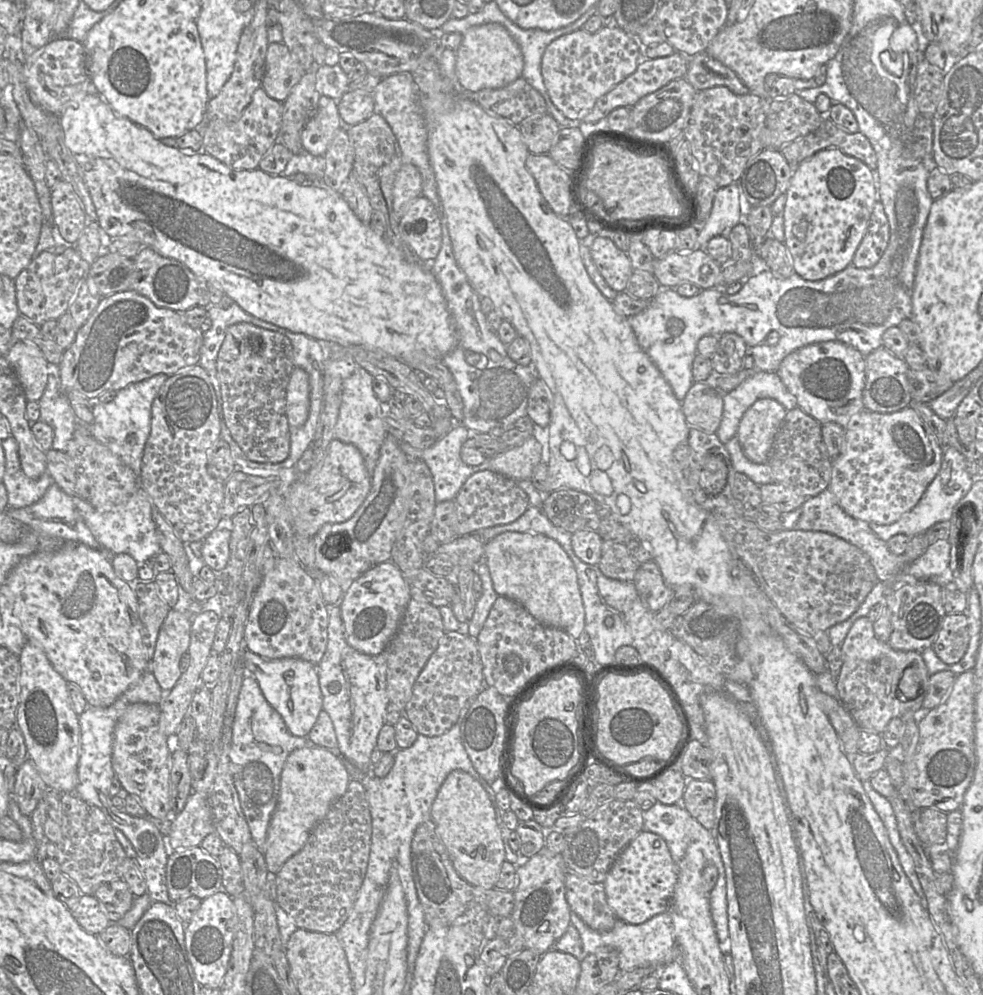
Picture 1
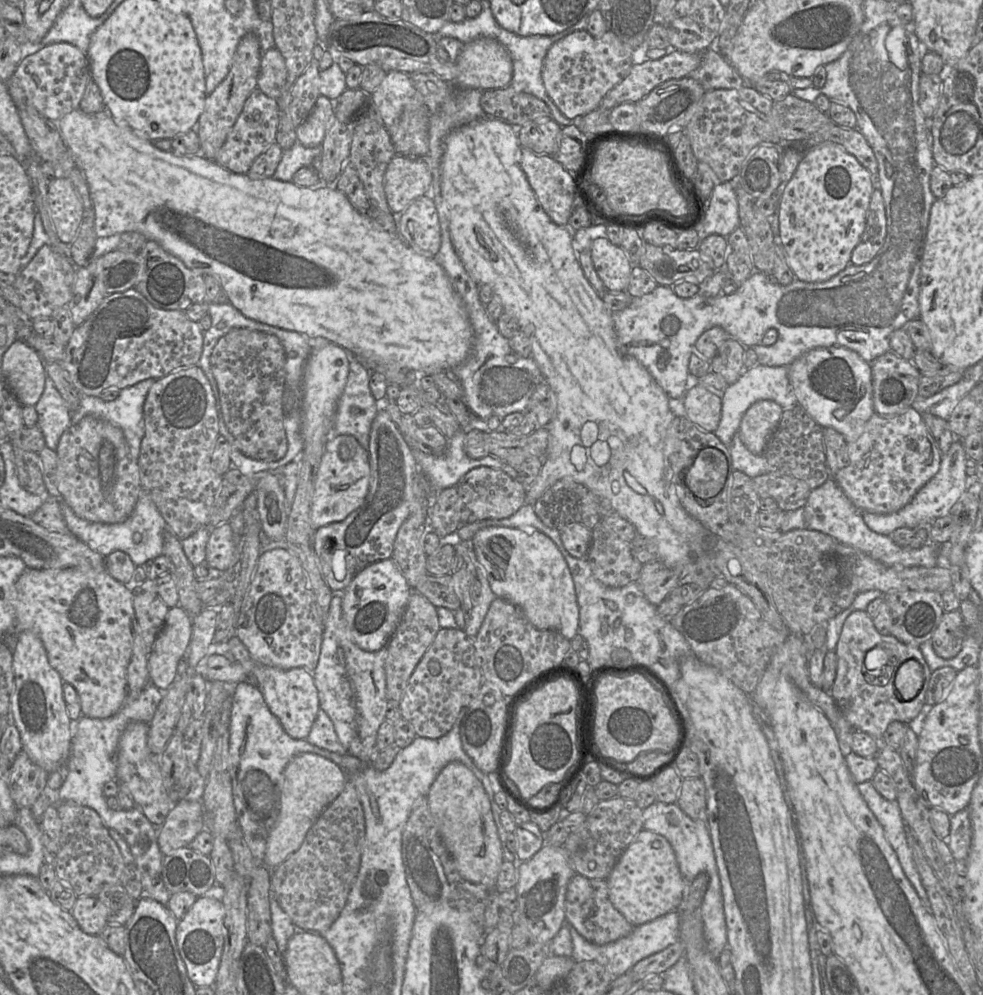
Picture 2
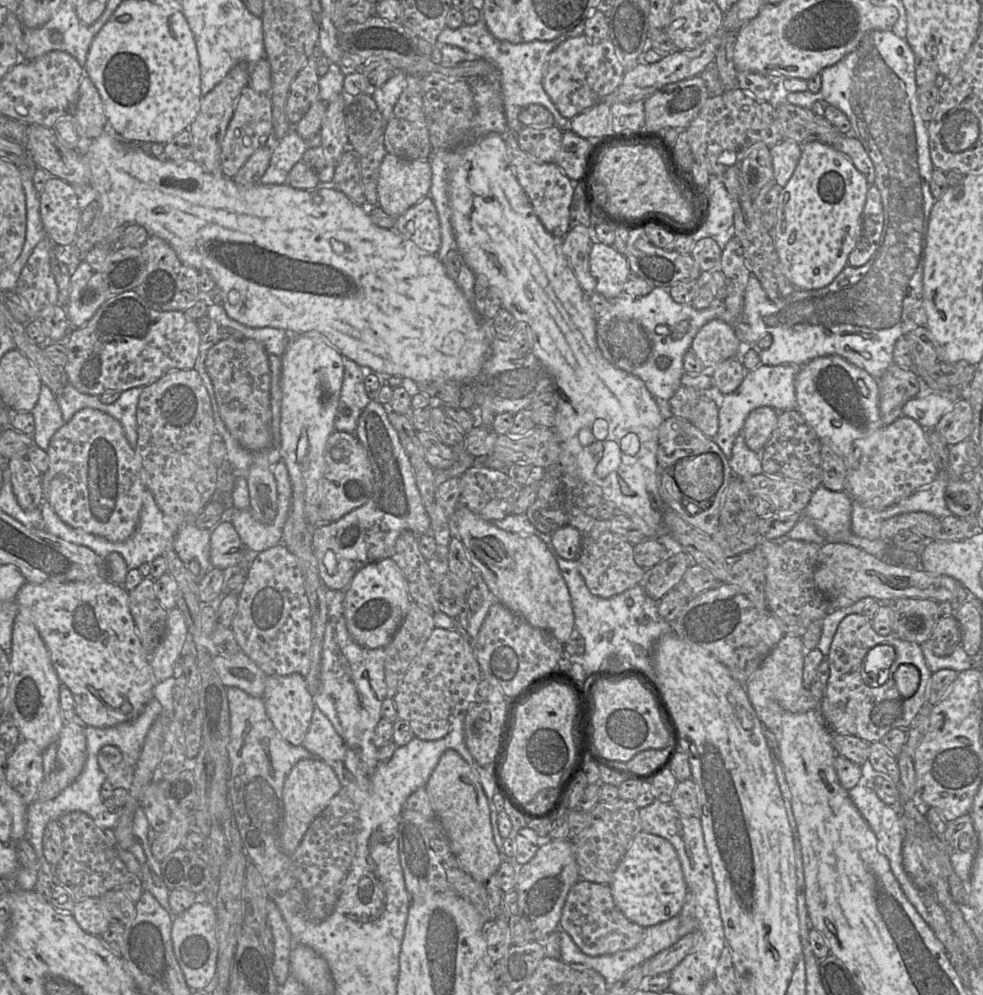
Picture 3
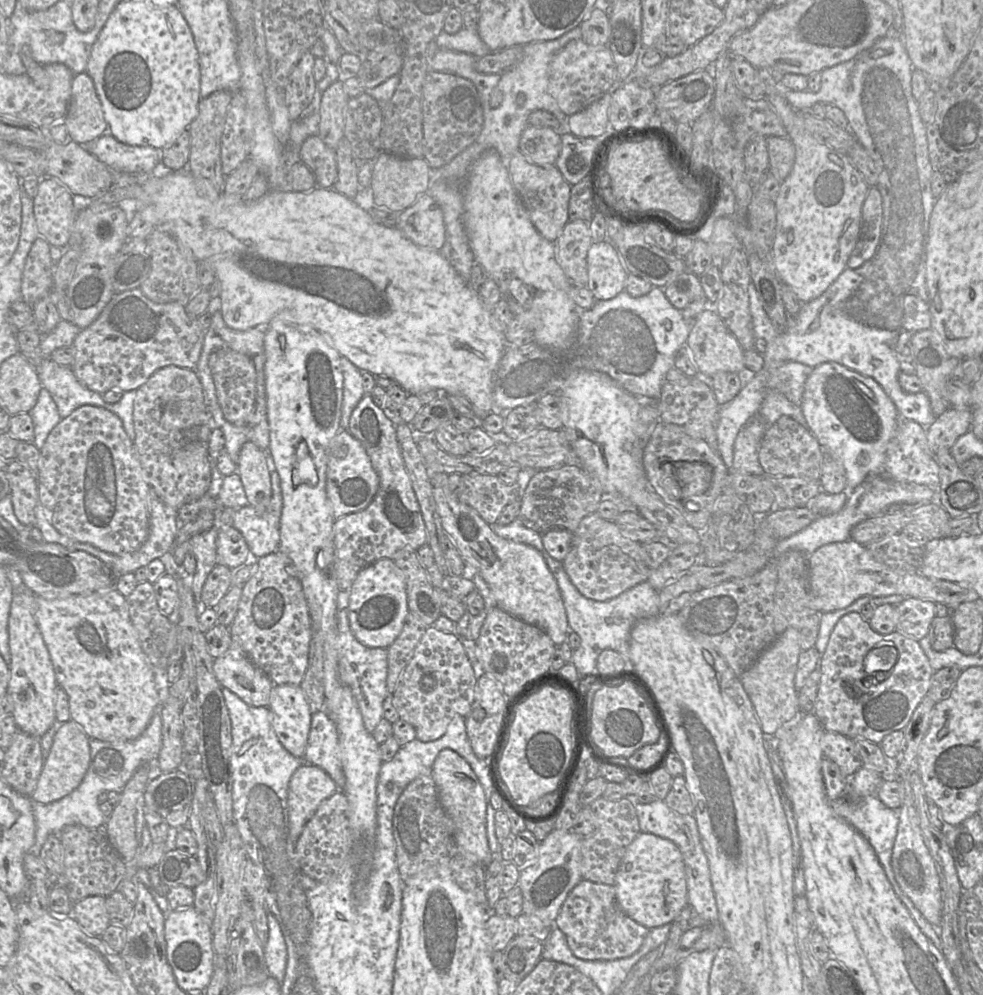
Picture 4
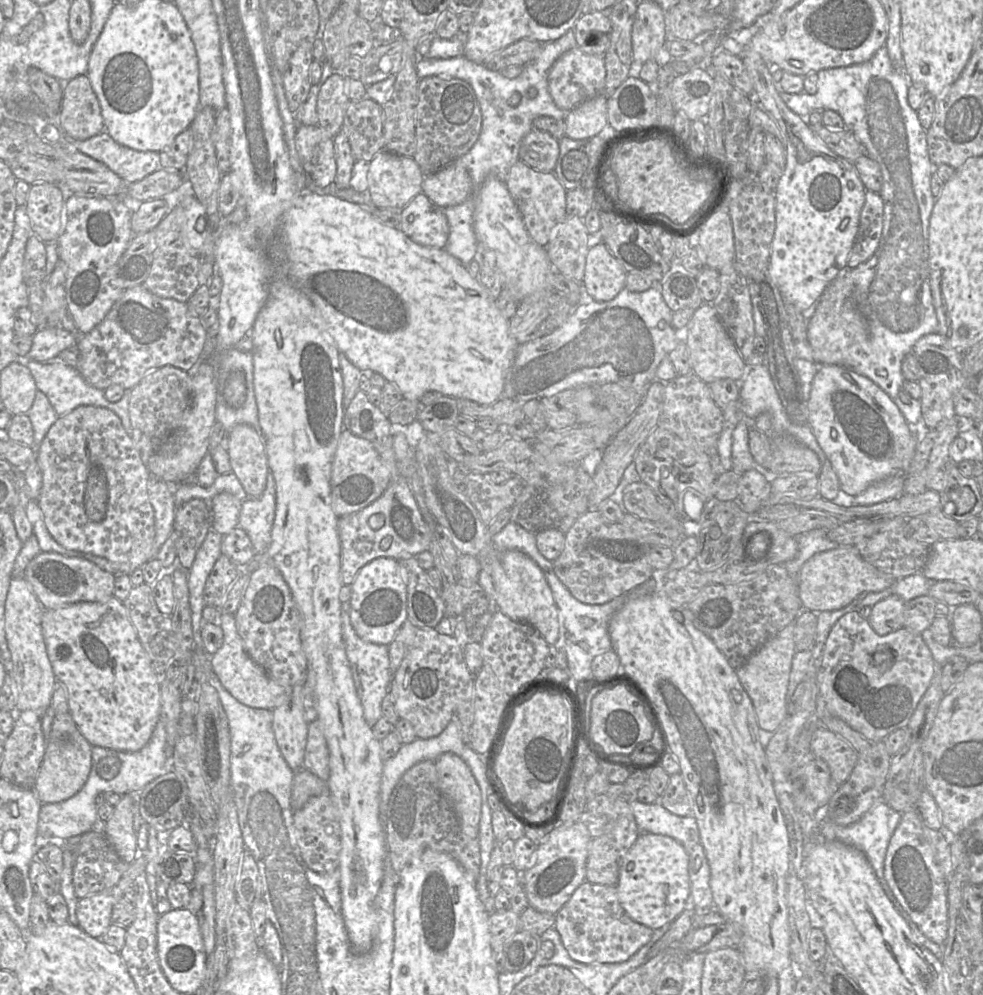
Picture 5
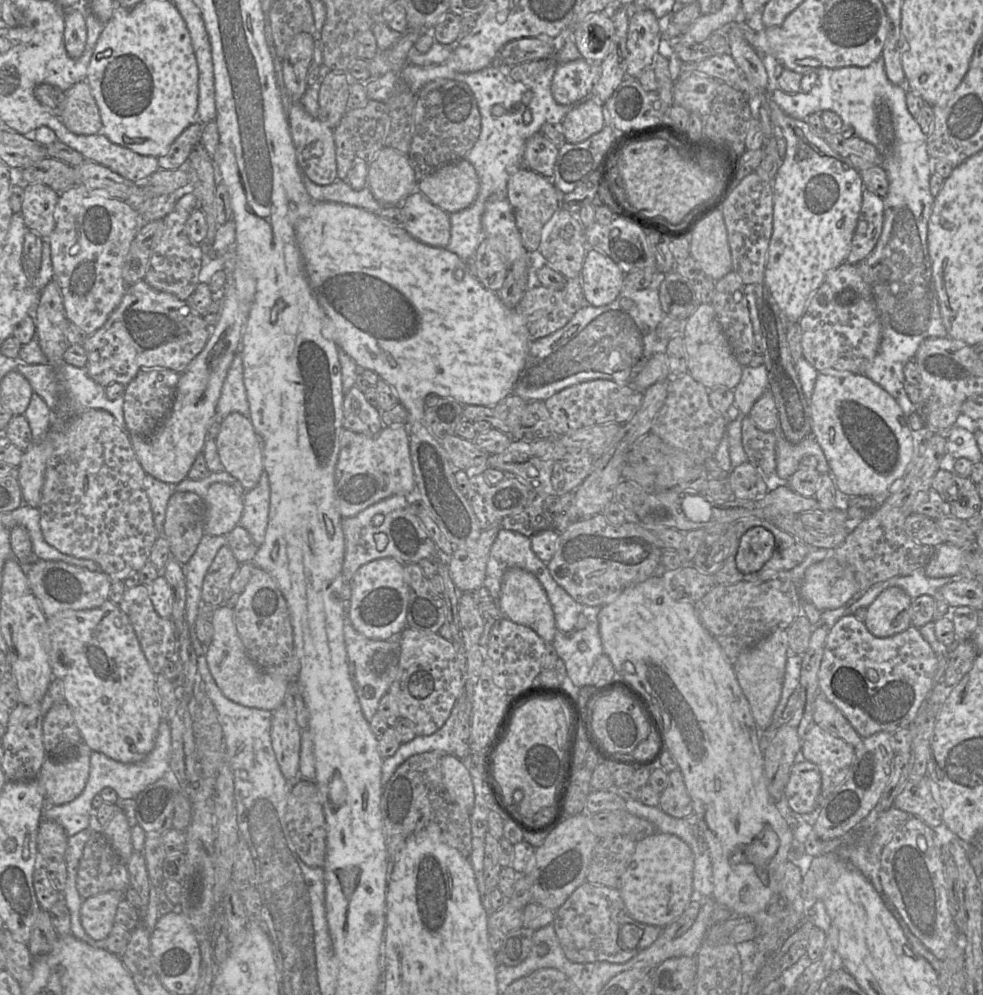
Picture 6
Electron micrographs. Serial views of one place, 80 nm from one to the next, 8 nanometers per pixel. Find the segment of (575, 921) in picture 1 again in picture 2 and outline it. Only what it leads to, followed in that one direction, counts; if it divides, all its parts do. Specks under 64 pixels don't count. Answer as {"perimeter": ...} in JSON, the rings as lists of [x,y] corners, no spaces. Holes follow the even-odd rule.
{"perimeter":[[[674,910],[650,922],[634,927],[629,935],[605,945],[596,945],[587,941],[574,927],[569,925],[573,943],[573,953],[571,958],[575,962],[596,961],[603,965],[614,978],[617,978],[629,972],[639,961],[664,950],[677,941],[680,941],[680,922],[680,911]]]}

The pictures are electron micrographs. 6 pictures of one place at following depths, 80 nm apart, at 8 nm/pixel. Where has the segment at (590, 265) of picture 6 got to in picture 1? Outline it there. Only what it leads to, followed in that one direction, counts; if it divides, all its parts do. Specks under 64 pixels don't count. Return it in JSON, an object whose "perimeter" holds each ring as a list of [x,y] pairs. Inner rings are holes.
{"perimeter":[[[597,237],[591,246],[592,260],[610,288],[619,292],[626,290],[633,273],[627,252],[619,249],[607,237]]]}

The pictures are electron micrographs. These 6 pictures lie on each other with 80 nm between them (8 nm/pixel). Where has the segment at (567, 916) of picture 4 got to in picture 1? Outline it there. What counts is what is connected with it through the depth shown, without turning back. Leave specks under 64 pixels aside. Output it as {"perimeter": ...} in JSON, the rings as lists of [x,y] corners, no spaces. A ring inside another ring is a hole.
{"perimeter":[[[567,872],[565,896],[571,911],[591,929],[606,932],[615,926],[618,918],[607,903],[603,883],[592,883],[573,872]]]}

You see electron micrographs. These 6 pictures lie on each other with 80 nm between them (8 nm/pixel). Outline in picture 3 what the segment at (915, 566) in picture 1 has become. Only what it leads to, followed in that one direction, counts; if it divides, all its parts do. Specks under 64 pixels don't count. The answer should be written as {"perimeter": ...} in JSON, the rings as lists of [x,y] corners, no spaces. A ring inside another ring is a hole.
{"perimeter":[[[821,485],[813,492],[804,514],[827,542],[847,543],[886,559],[890,541],[869,540],[852,532],[852,499],[845,491],[831,491]]]}

